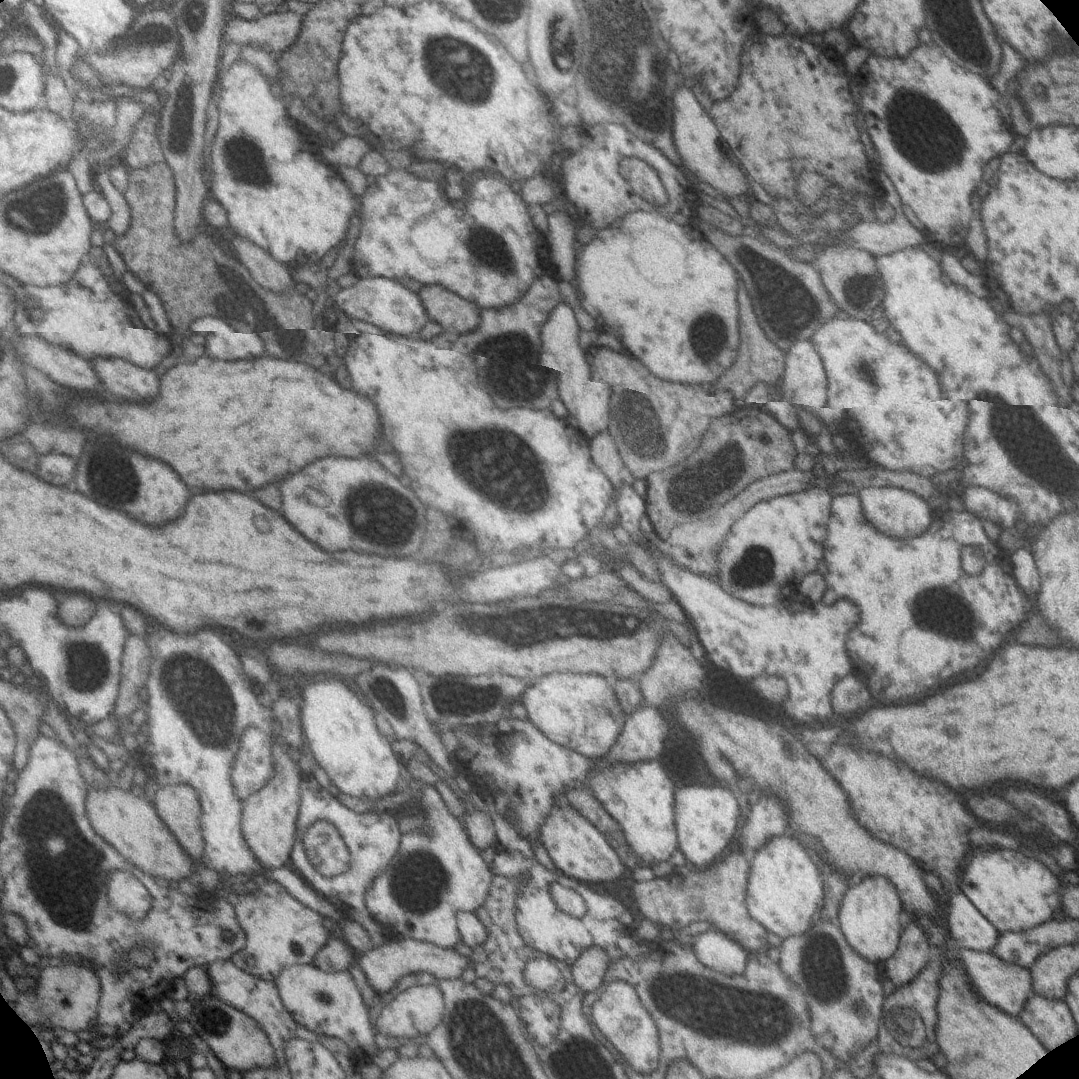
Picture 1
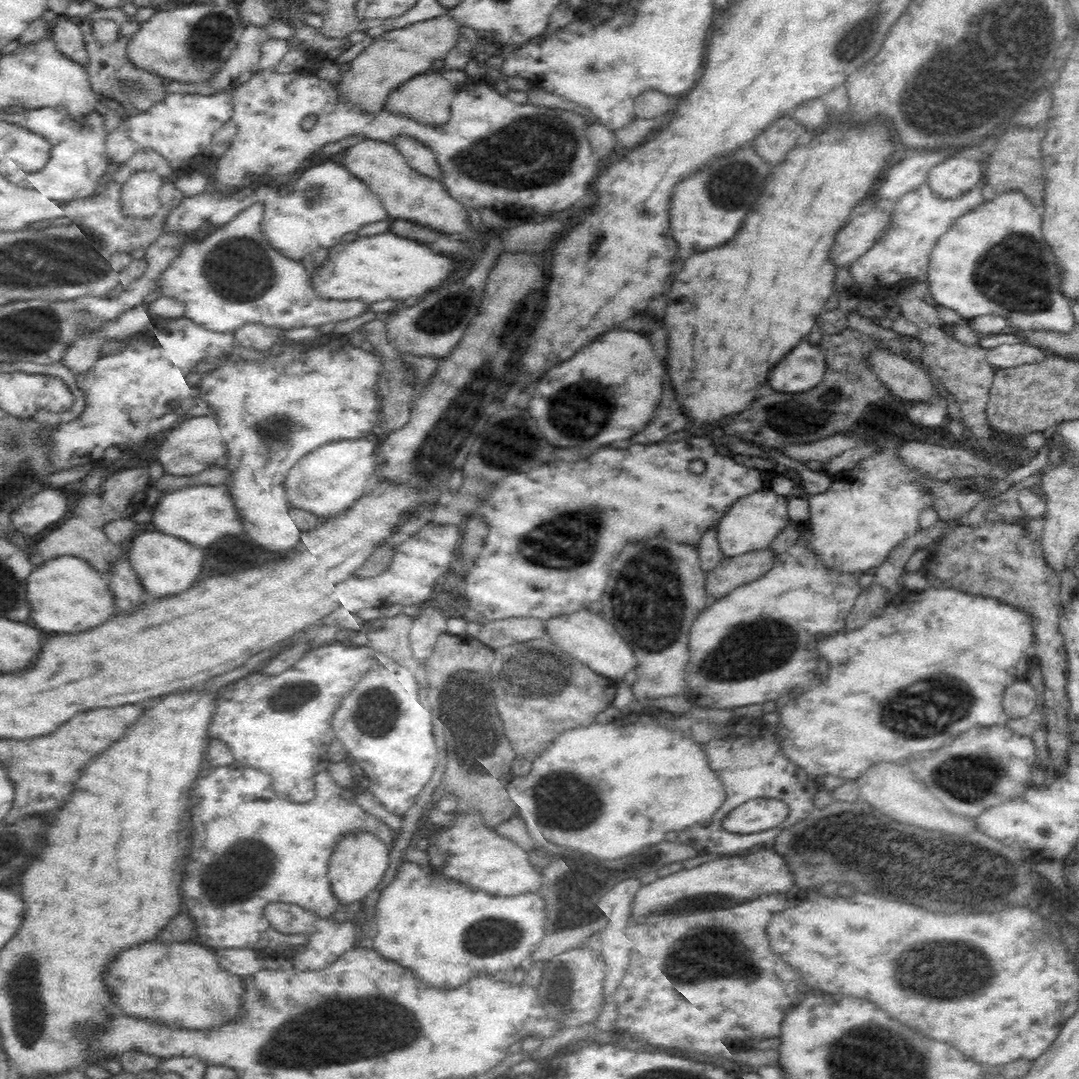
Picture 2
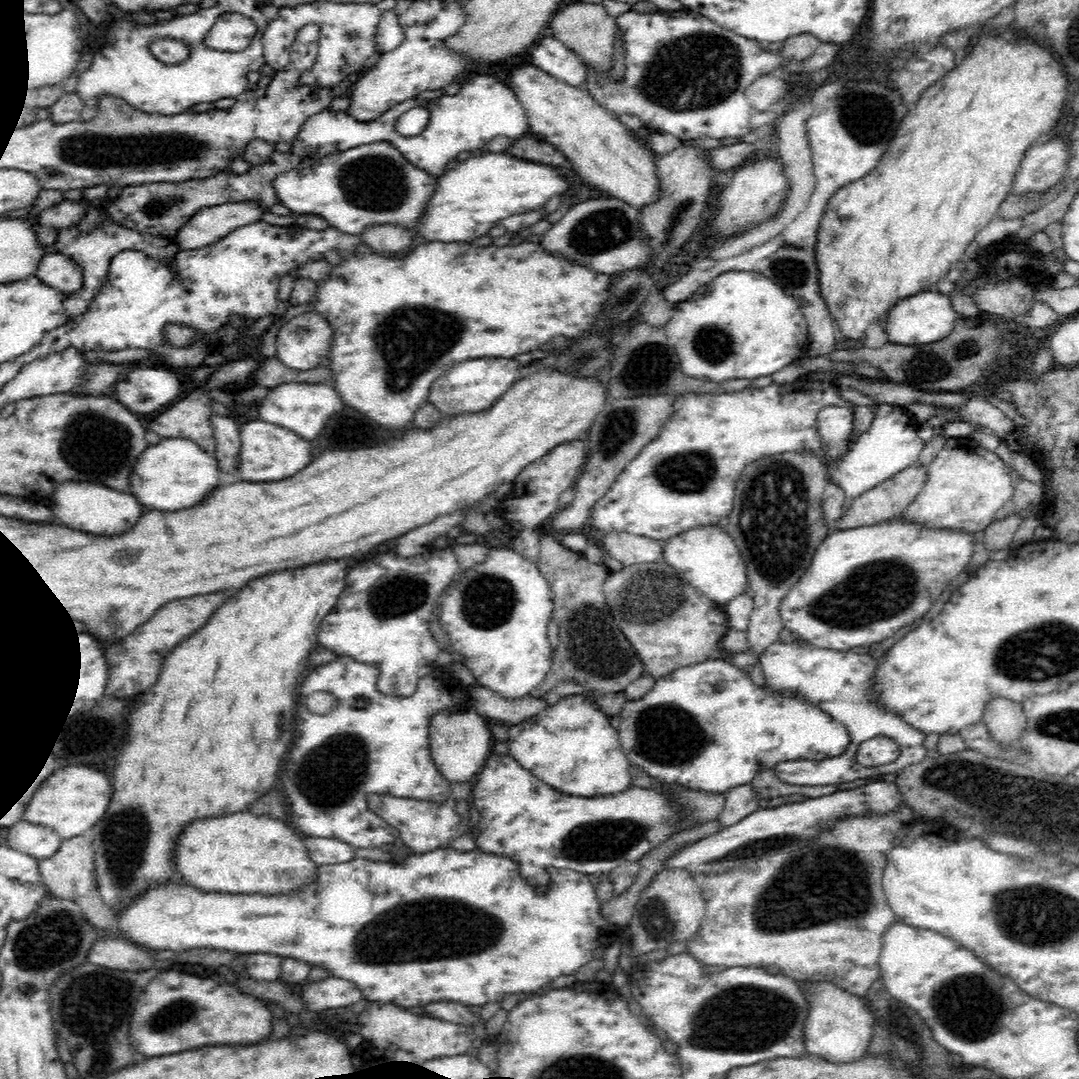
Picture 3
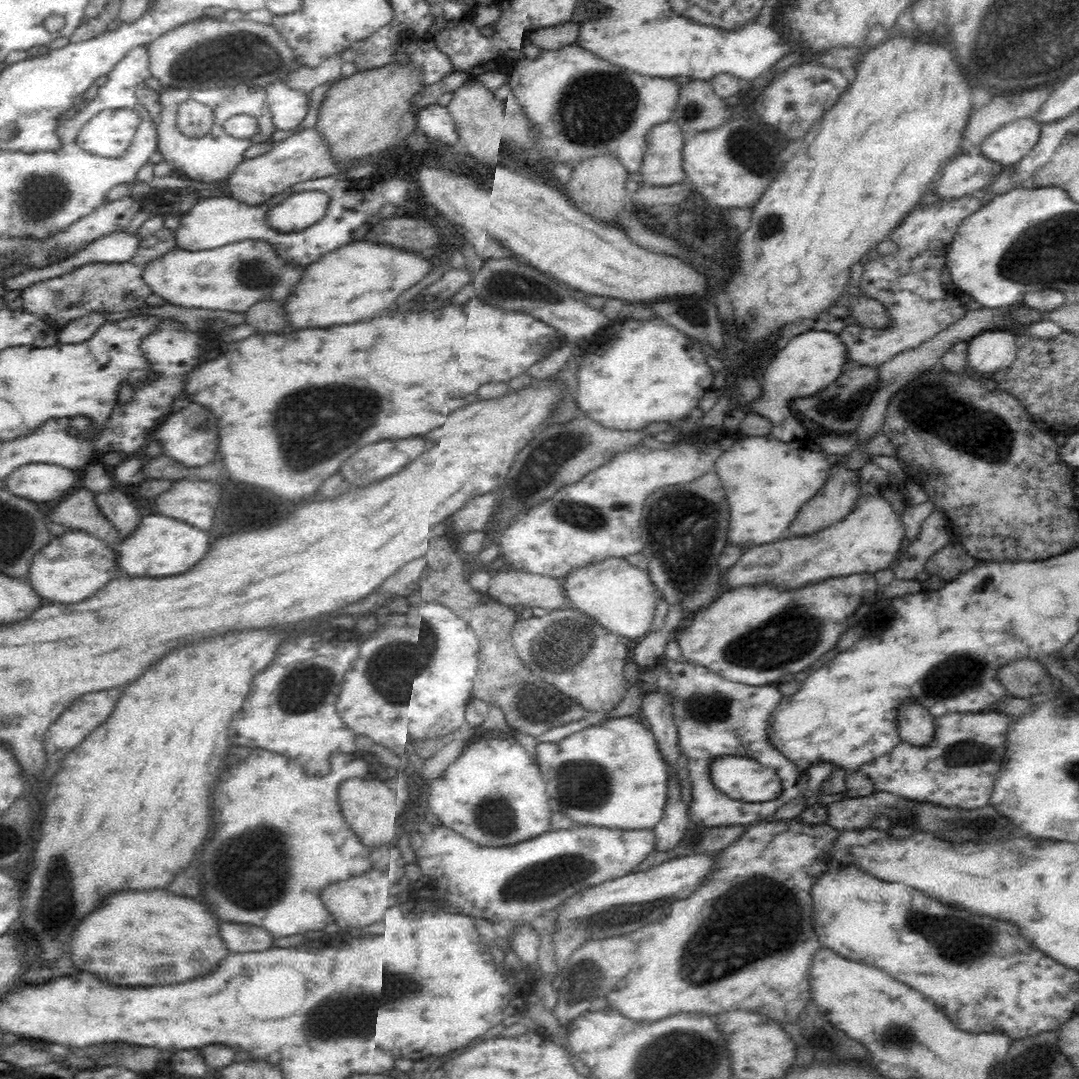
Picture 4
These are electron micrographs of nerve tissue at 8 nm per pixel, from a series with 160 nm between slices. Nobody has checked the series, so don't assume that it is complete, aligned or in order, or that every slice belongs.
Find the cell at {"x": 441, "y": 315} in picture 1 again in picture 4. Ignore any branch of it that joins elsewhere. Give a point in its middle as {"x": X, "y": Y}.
{"x": 834, "y": 501}

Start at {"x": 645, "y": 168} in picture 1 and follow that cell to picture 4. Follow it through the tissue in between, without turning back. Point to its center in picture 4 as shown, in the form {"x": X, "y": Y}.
{"x": 943, "y": 647}

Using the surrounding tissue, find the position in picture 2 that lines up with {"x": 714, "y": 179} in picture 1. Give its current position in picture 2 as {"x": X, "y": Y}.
{"x": 712, "y": 880}

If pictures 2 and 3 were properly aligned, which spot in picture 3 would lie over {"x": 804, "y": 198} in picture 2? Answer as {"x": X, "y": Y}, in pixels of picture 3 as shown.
{"x": 955, "y": 142}

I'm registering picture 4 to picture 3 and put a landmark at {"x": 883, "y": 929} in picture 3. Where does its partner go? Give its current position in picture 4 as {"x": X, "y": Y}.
{"x": 817, "y": 966}

